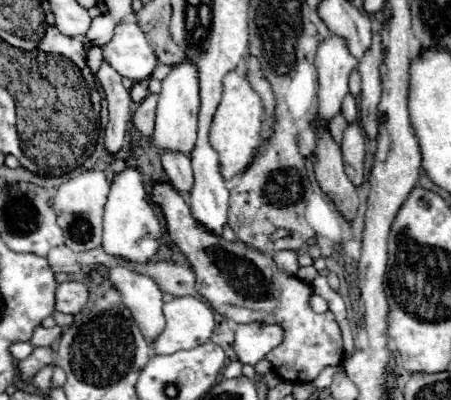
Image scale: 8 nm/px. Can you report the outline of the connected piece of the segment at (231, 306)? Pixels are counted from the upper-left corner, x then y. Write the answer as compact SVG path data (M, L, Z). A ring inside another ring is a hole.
M153 181L151 183L151 199L163 211L163 217L165 217L165 223L167 223L167 233L169 233L171 241L185 255L187 263L195 271L195 277L197 277L195 287L197 287L199 295L203 295L219 315L223 315L225 319L231 319L235 323L265 323L265 325L279 325L279 327L283 327L283 343L279 343L275 349L271 349L267 353L267 357L265 357L273 365L273 371L275 371L277 377L281 377L283 381L291 381L291 383L313 381L323 371L323 367L327 367L327 365L335 365L335 367L341 365L341 361L343 361L341 329L339 329L339 325L335 321L335 315L331 311L321 313L321 315L311 311L307 301L309 301L313 291L311 291L309 285L305 285L305 281L301 281L295 275L279 271L271 257L267 257L261 251L249 247L247 243L239 241L239 239L227 241L221 235L215 235L213 231L205 229L193 217L191 207L183 199L183 195L173 189L171 183Z

